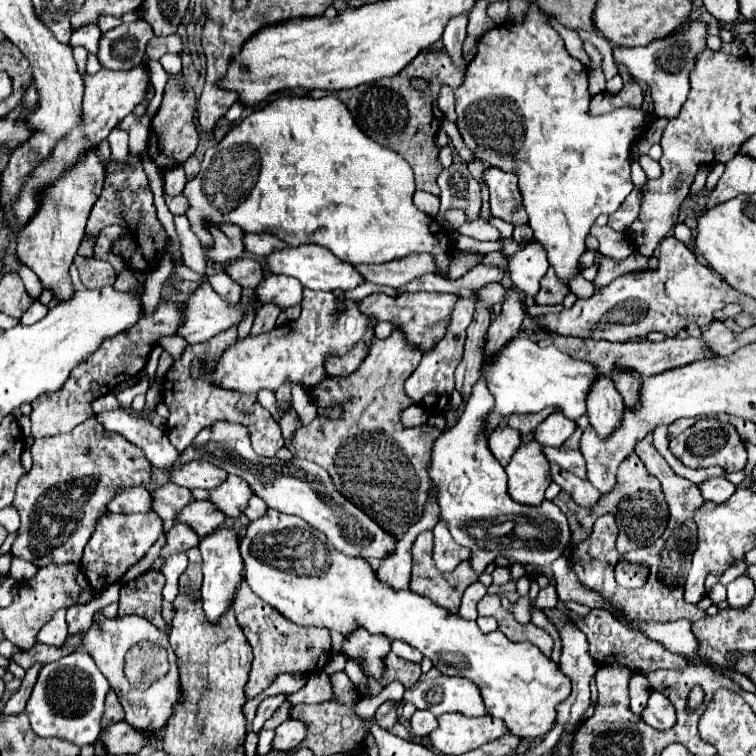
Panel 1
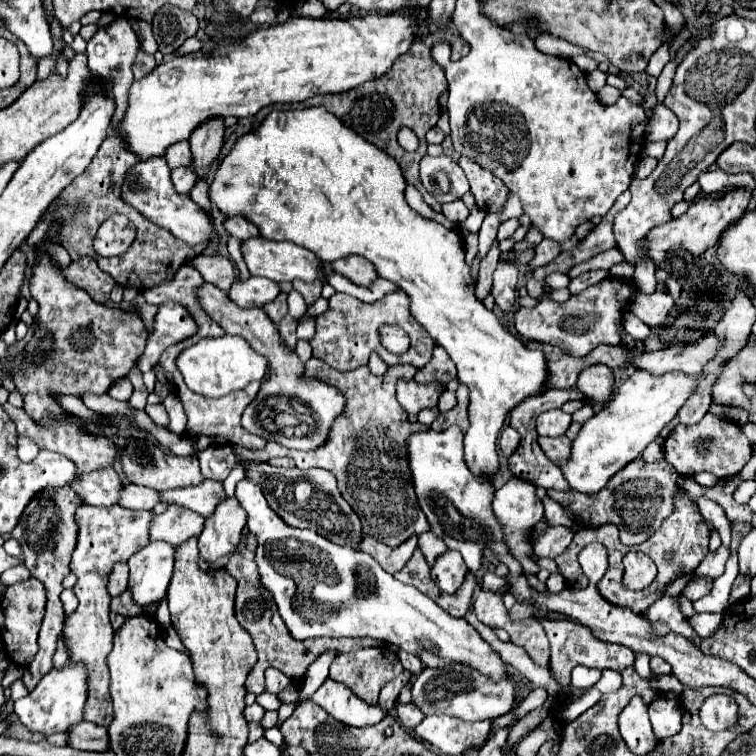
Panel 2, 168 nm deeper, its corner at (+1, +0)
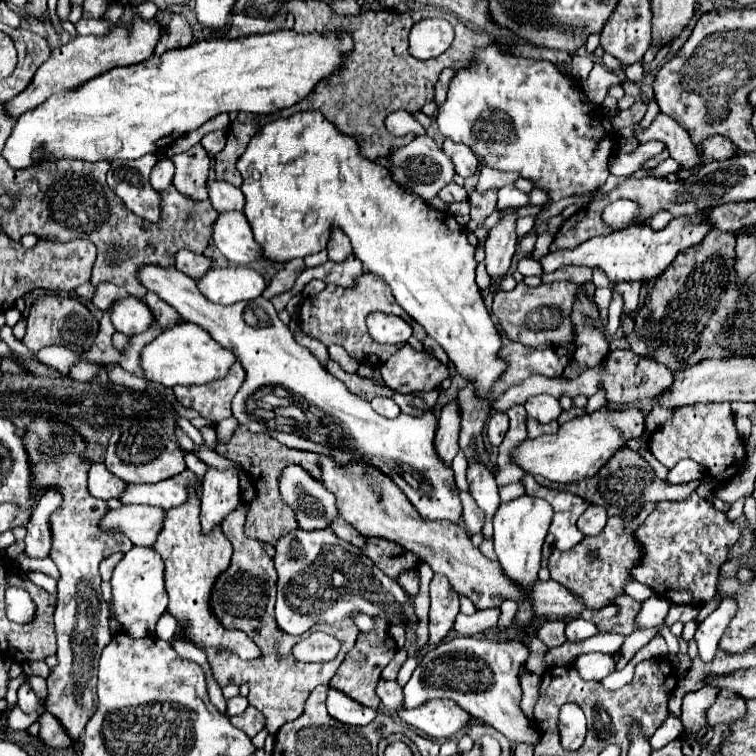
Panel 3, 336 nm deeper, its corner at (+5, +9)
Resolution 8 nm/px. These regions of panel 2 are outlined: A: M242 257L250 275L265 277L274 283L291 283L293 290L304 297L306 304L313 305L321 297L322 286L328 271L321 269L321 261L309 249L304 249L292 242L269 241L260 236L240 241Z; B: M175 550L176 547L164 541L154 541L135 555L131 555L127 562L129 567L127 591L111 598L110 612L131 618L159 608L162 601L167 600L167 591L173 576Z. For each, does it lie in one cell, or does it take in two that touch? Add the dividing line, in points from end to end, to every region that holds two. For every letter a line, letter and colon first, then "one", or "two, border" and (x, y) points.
A: two, border (323, 278), (318, 277), (310, 281), (294, 278), (291, 281)
B: two, border (126, 591), (130, 594), (130, 598), (145, 612)

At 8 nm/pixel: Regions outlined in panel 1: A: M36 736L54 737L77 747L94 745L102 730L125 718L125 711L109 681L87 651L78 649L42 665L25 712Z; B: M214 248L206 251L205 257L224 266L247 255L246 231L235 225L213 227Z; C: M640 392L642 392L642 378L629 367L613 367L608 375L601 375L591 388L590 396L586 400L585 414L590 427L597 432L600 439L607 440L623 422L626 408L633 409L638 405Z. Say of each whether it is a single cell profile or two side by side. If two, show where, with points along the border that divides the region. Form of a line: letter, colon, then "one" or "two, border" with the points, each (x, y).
A: two, border (110, 689), (104, 700), (104, 711), (101, 718), (102, 729)
B: one
C: two, border (608, 375), (617, 391), (626, 407)

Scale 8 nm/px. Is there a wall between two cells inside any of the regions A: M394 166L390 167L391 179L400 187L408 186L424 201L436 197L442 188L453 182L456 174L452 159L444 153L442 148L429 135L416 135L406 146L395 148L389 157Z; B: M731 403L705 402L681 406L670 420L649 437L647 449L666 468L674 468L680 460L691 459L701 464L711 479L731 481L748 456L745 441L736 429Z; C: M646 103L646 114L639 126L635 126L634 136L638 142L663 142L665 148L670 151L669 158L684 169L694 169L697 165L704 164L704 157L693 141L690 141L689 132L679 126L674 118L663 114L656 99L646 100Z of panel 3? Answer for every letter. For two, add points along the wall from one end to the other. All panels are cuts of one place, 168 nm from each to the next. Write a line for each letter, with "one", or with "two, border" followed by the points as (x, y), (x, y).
A: one
B: one
C: two, border (661, 111), (646, 126), (639, 125)

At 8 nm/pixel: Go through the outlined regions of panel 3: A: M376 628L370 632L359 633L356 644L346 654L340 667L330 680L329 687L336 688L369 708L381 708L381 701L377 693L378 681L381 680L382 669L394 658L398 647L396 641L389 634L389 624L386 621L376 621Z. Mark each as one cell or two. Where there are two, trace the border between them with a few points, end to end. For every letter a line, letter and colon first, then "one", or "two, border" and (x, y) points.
A: one

